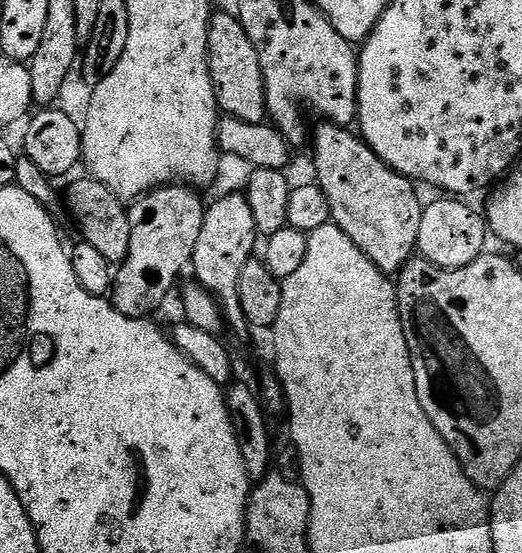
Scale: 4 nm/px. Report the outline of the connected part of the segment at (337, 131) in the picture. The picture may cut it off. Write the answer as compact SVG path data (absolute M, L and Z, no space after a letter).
M328 121L318 122L317 132L312 132L311 147L313 143L313 171L315 181L327 193L327 205L331 205L333 218L331 222L367 257L375 264L380 271L393 277L402 271L408 265L410 259L414 258L417 251L417 242L419 241L419 221L423 210L423 202L417 196L418 188L414 180L408 179L407 176L392 171L377 154L365 144L360 134L354 133L349 127L340 127L337 123Z

